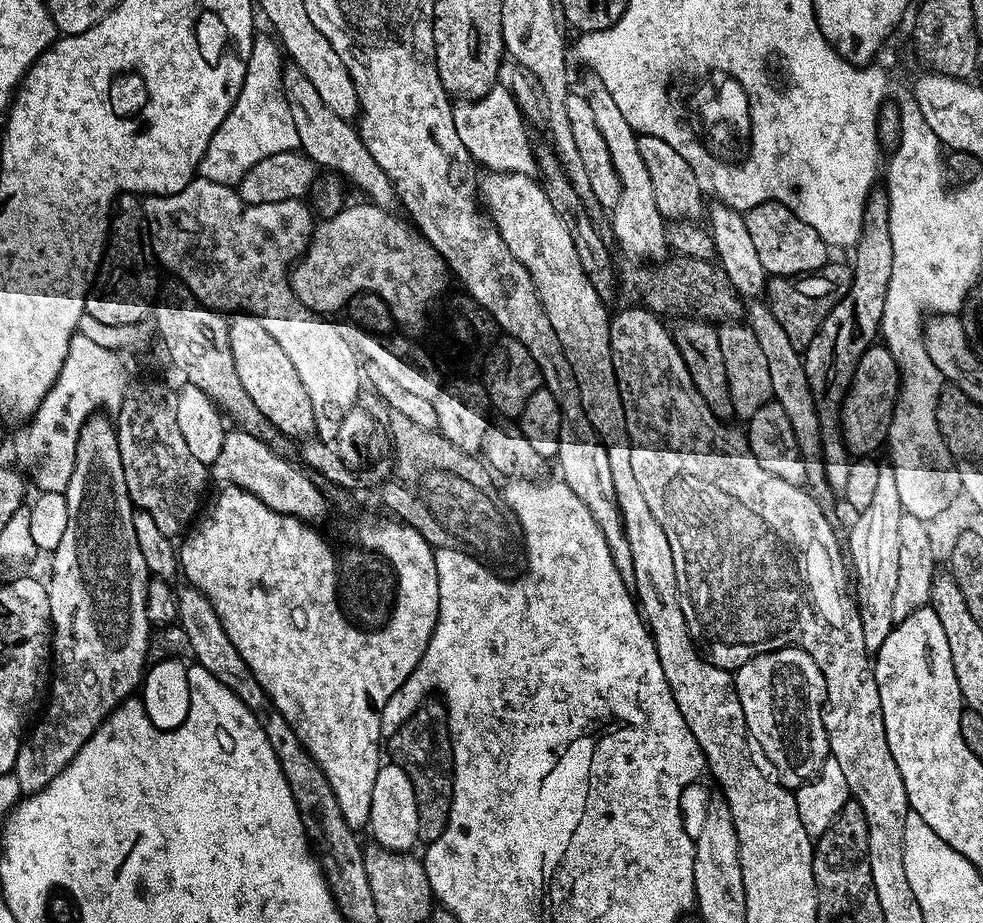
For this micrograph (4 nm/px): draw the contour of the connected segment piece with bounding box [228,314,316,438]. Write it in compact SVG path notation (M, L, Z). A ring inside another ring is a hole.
M236 314L228 325L230 351L234 353L234 366L238 369L238 378L246 394L254 401L254 406L272 423L279 435L285 438L300 436L308 438L316 431L314 406L310 406L310 394L298 378L298 370L286 358L286 350L278 346L278 341L266 330L263 322L251 314Z

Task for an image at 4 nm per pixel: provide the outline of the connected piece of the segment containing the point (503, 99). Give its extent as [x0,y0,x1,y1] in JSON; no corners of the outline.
[452,87,537,176]

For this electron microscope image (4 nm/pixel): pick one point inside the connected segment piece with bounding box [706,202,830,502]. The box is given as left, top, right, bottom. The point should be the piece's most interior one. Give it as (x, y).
(735, 252)

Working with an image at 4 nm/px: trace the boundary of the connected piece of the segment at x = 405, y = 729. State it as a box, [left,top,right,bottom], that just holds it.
[386,702,452,841]

